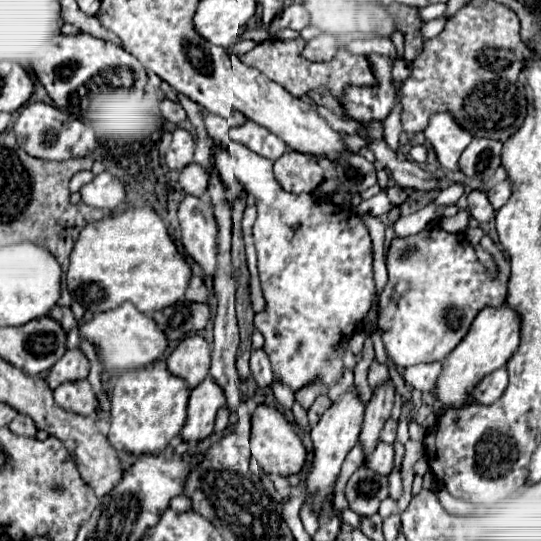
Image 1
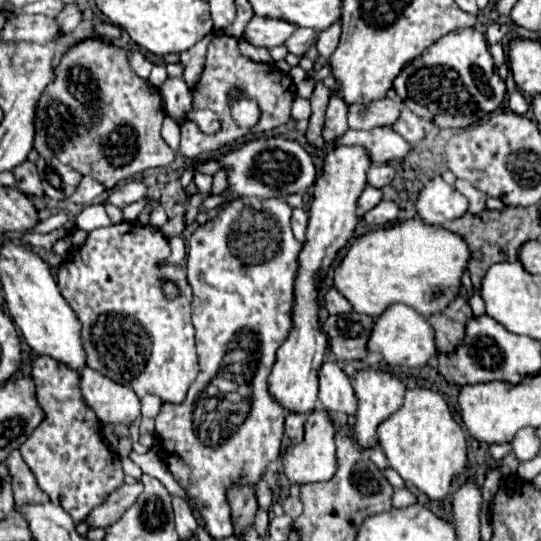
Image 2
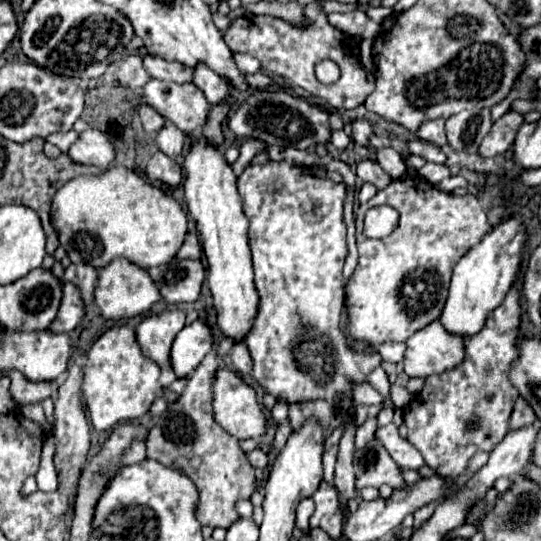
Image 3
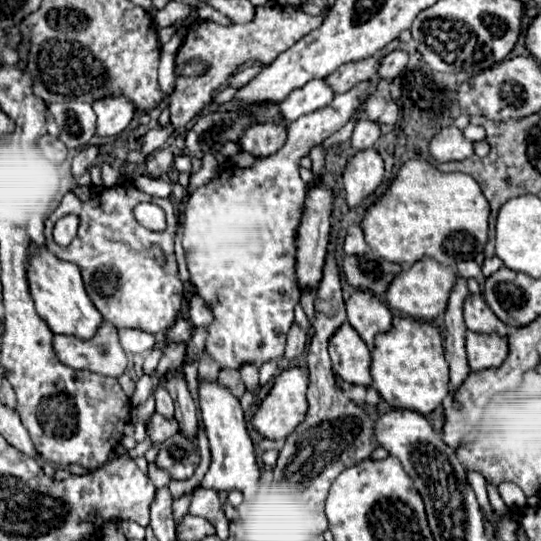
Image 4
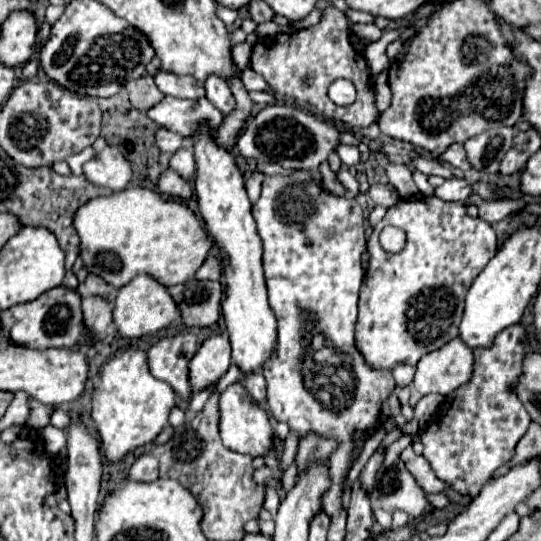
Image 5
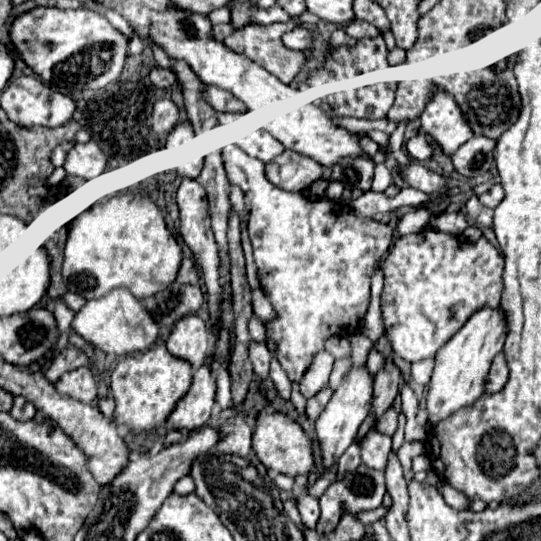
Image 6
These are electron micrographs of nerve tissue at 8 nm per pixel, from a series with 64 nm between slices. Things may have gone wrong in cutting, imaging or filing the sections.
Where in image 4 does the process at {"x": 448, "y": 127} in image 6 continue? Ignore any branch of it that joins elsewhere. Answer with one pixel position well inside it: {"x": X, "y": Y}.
{"x": 112, "y": 115}

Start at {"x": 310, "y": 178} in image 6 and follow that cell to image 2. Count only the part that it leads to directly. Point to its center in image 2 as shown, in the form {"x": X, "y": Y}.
{"x": 298, "y": 216}

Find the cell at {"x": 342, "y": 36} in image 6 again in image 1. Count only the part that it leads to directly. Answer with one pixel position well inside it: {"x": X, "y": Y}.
{"x": 281, "y": 61}

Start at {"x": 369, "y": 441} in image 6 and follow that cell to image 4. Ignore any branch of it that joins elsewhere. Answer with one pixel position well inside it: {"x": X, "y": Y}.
{"x": 160, "y": 428}

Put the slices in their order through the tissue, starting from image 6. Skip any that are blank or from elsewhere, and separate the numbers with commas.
6, 1, 4, 3, 5, 2

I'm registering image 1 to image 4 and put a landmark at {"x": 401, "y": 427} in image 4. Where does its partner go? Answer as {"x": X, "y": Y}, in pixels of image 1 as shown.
{"x": 153, "y": 474}

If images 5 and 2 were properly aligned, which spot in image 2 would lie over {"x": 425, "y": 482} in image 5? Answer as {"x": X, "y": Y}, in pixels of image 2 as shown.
{"x": 123, "y": 512}

